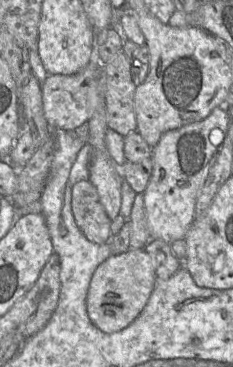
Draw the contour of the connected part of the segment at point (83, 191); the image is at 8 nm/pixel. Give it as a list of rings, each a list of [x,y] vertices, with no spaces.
[[[89,181],[73,185],[71,206],[77,226],[89,241],[109,243],[112,220],[101,204],[96,188]]]

